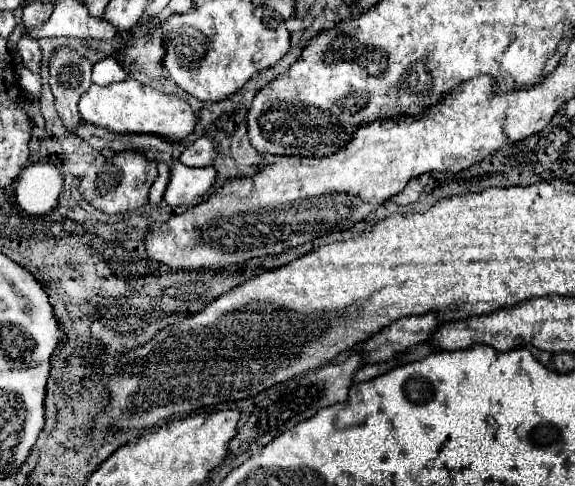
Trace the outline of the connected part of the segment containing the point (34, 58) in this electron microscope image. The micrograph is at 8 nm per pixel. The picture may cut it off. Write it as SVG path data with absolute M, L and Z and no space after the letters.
M22 37L18 41L18 53L22 55L22 63L28 71L32 73L40 73L40 67L42 67L42 53L40 53L40 47L38 47L38 41L32 41L28 37Z

